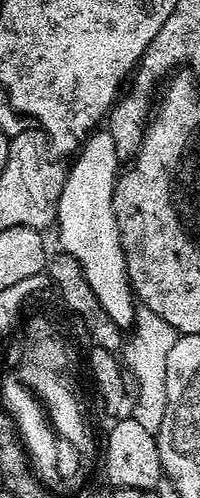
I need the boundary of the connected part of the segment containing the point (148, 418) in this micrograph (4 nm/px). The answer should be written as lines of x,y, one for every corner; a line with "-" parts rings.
141,308
137,311
137,321
133,335
128,335
123,346
123,362
128,373
137,381
135,386
135,401
133,403
132,417
147,428
147,432
156,434
159,426
163,424
163,412
167,412
167,354
175,348
178,332
167,324
167,320
159,320
155,312

